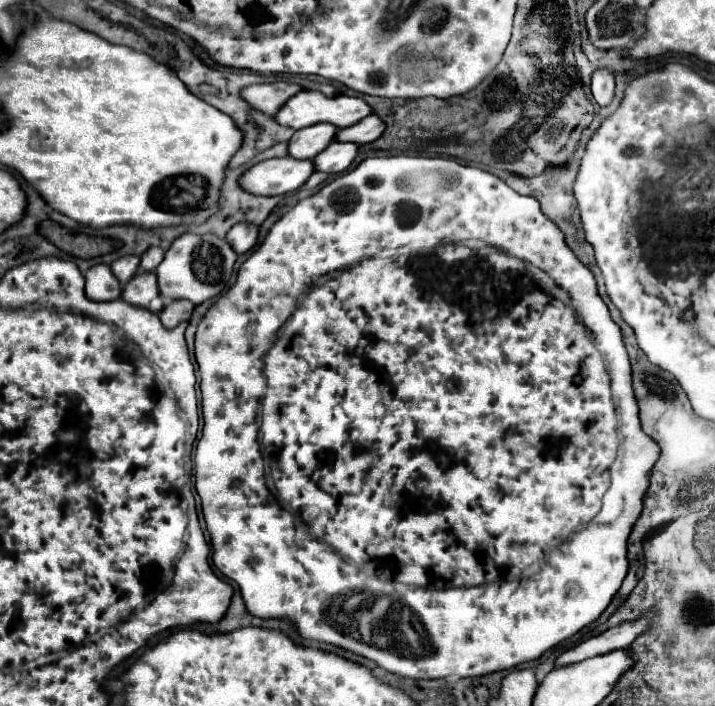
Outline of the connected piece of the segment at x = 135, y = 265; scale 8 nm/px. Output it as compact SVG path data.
M133 255L121 257L121 259L111 263L111 271L115 273L115 277L119 279L121 285L125 285L137 273L137 269L139 269L139 259L133 257Z

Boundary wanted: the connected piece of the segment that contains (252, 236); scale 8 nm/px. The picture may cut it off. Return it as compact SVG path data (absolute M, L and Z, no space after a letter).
M241 223L235 225L229 233L227 233L227 243L233 247L235 253L247 253L255 243L257 243L257 227L249 225L249 223Z

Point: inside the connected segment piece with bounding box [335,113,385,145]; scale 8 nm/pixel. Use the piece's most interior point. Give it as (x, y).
(371, 128)

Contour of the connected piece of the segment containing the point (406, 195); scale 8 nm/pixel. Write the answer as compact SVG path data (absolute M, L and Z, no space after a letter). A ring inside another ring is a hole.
M393 155L363 159L353 171L299 201L273 225L263 245L241 265L233 287L209 307L199 323L195 359L201 375L199 387L203 393L204 419L203 435L195 449L195 489L201 497L207 531L211 535L211 559L225 577L239 585L241 597L255 617L289 617L305 639L343 647L401 677L443 679L457 675L463 679L489 675L539 659L545 651L599 619L619 591L629 565L627 539L641 517L651 469L659 459L659 445L641 429L623 333L611 319L597 291L595 275L567 247L565 235L541 213L539 203L533 197L515 193L499 177L441 157ZM449 271L453 271L453 281L457 279L457 285L451 285ZM509 291L529 297L509 301ZM405 335L409 339L401 341ZM265 465L271 467L271 473L266 473ZM386 594L398 600L399 609L397 613L389 611L383 623L379 613L383 613L381 596Z

